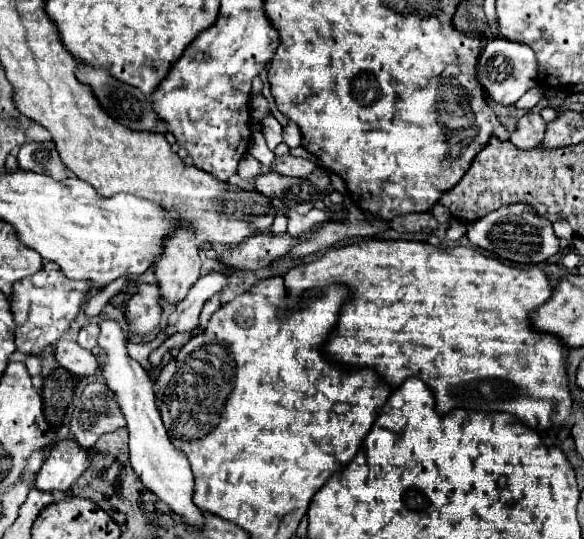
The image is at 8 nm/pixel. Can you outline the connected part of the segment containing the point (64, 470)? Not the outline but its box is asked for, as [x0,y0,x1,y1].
[38,439,90,491]

